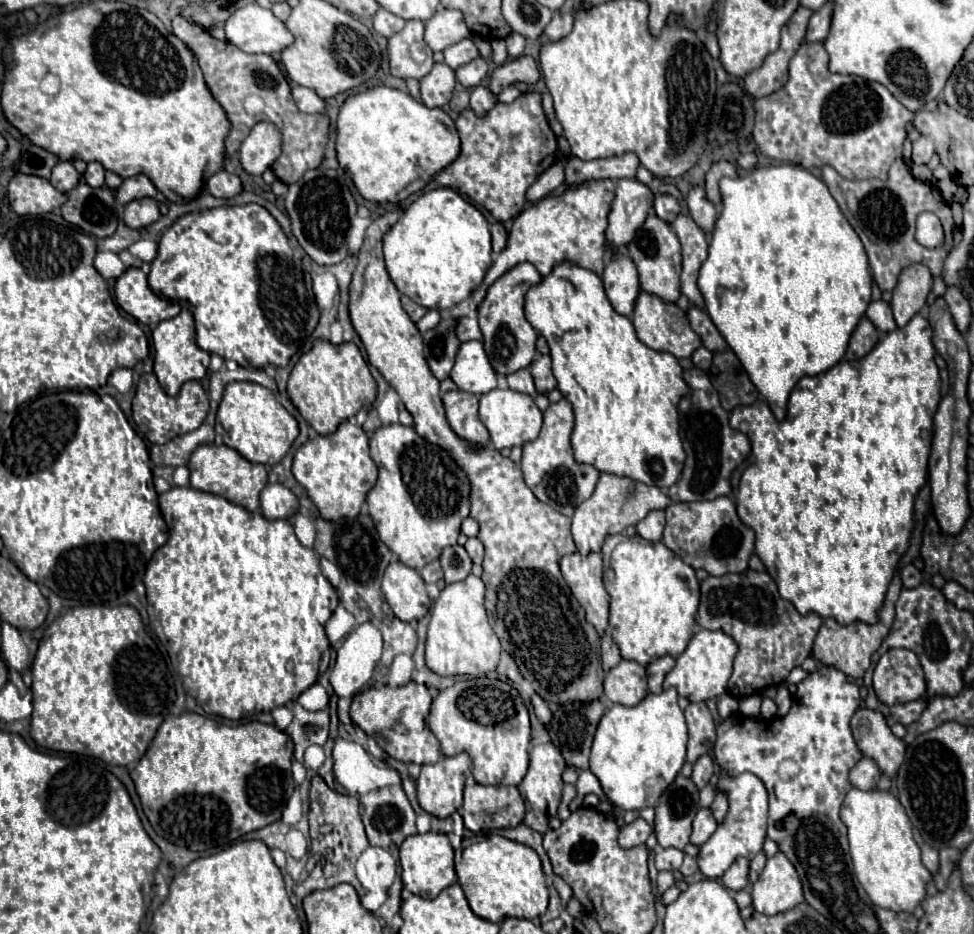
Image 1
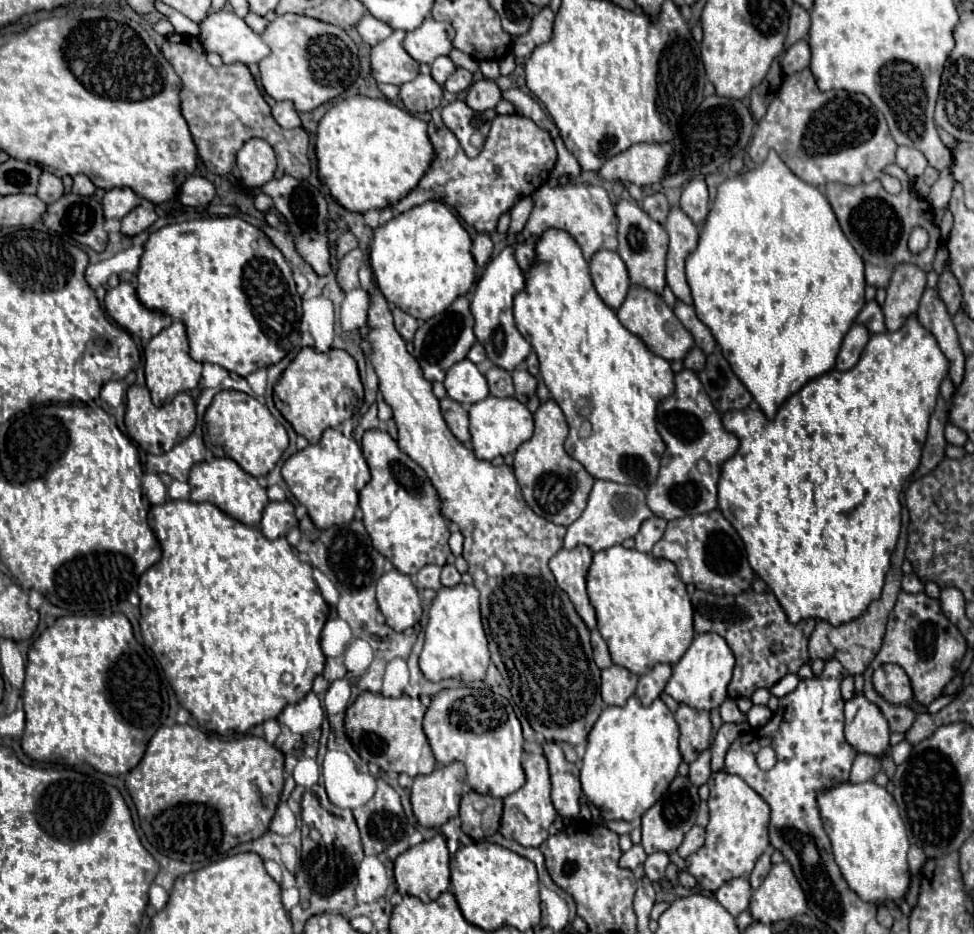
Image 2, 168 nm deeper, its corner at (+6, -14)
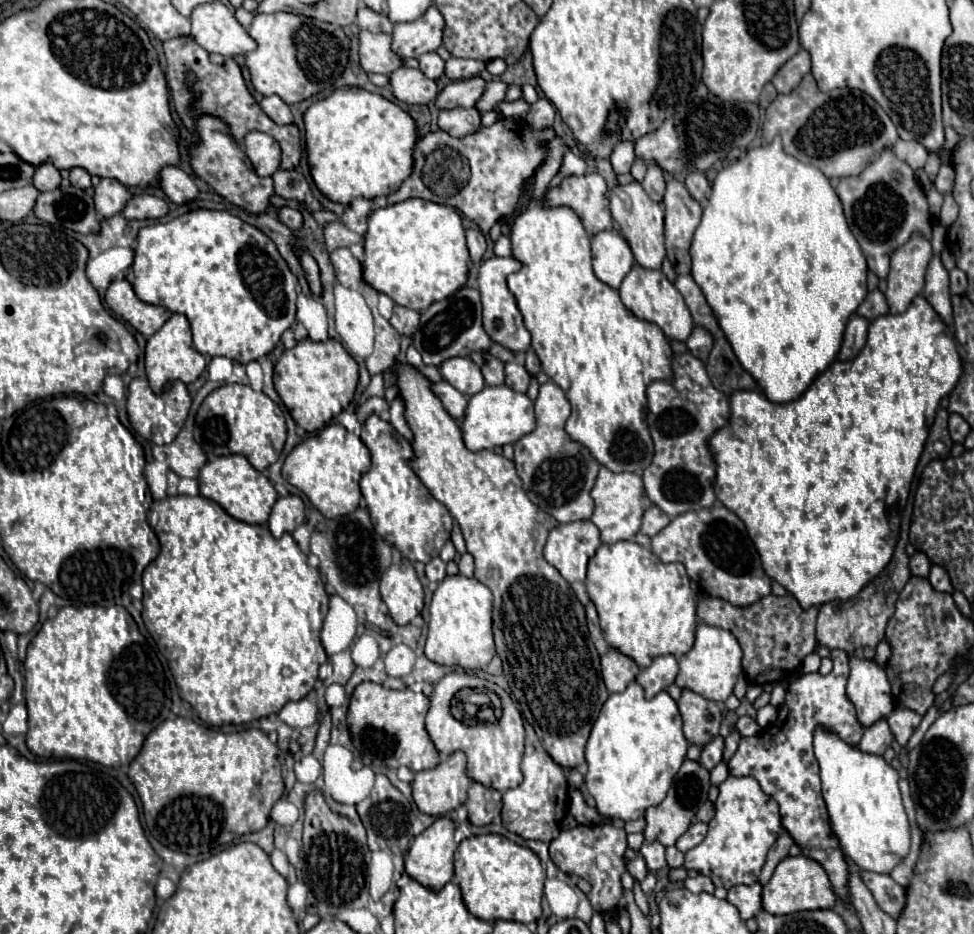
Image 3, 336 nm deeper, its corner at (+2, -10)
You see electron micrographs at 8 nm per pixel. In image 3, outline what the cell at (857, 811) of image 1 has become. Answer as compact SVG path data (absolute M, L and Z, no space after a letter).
M826 727L814 731L814 755L820 765L822 797L842 851L862 869L890 873L910 849L910 825L898 787L898 771L882 755L870 755L838 739Z

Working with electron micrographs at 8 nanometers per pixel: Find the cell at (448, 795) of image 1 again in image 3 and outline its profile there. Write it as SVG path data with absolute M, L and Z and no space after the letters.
M456 751L434 769L416 773L412 797L422 813L440 817L466 801L470 785L472 779L466 775L466 755Z

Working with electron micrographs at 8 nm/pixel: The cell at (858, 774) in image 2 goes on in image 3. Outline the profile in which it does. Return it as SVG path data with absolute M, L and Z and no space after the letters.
M878 719L874 725L866 727L864 729L864 735L858 743L858 747L866 753L876 753L876 755L882 755L890 743L894 741L894 735L890 731L890 725L886 719Z

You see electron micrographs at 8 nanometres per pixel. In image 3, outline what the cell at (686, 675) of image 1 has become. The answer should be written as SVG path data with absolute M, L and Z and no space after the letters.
M698 623L694 647L678 659L680 673L676 677L676 685L682 689L692 689L694 693L700 693L702 697L712 701L726 701L728 695L732 695L734 691L738 675L742 673L740 661L742 661L742 649L730 631Z

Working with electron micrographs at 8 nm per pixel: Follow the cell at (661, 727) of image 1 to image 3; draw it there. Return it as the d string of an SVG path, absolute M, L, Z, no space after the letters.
M632 681L622 693L612 693L602 705L584 749L588 763L584 785L594 797L598 813L608 819L640 819L648 807L666 797L686 757L686 747L678 705L666 691L646 699L642 687Z

